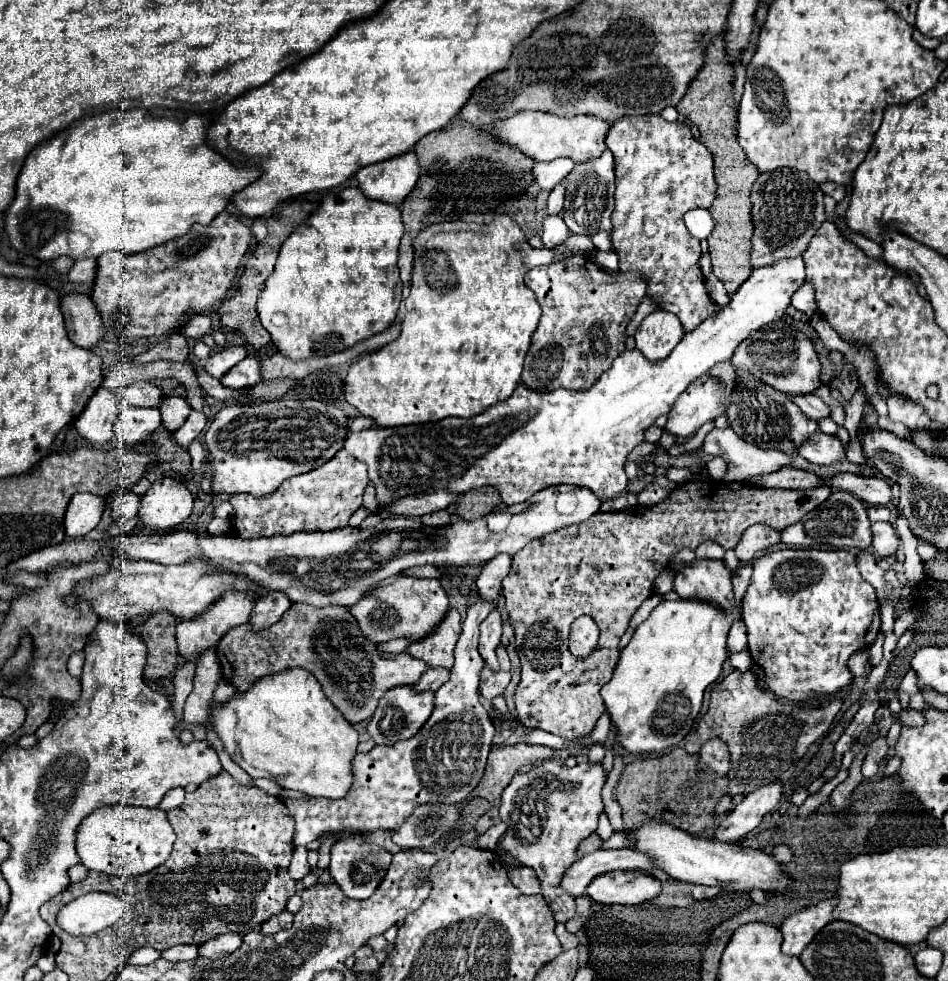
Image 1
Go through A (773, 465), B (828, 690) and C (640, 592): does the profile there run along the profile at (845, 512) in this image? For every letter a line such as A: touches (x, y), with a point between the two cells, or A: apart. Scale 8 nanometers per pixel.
A: apart
B: touches (847, 548)
C: touches (808, 513)

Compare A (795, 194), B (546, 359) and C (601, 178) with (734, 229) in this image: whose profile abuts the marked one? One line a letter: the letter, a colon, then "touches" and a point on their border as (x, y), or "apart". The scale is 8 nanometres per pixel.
A: touches (752, 221)
B: apart
C: apart

